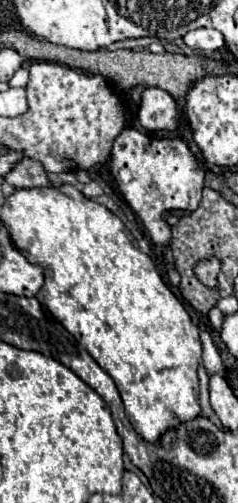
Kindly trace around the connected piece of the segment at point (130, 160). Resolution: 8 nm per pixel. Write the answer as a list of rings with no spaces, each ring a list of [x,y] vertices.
[[[126,128],[118,134],[112,146],[112,176],[118,184],[120,194],[128,202],[128,206],[140,216],[146,230],[164,230],[162,214],[166,210],[196,210],[202,200],[204,188],[204,172],[198,168],[198,162],[186,142],[182,138],[150,138],[148,134],[138,132],[136,128]]]

